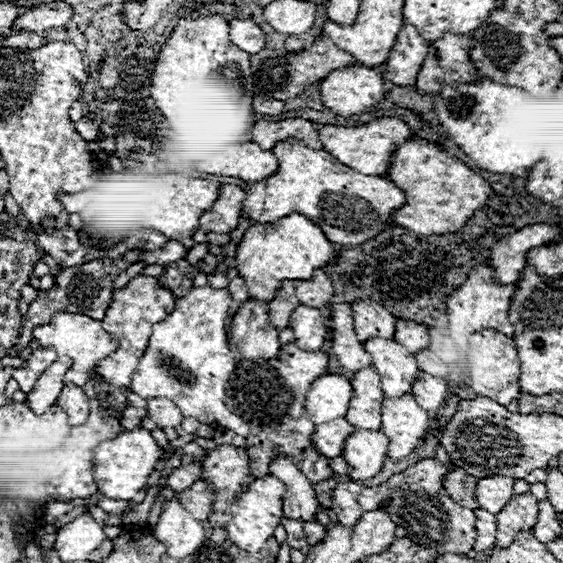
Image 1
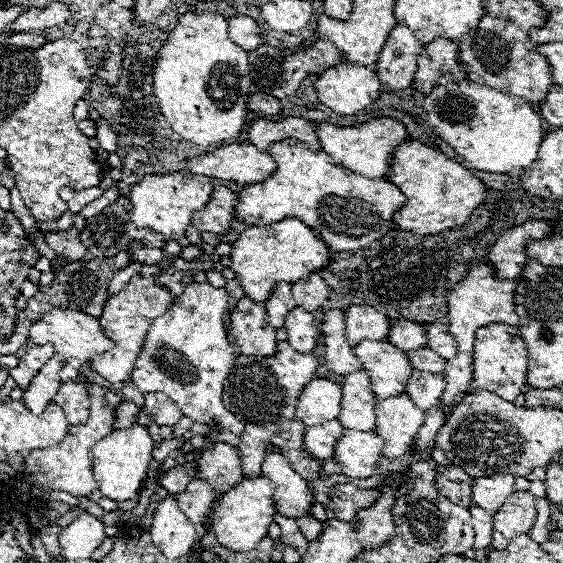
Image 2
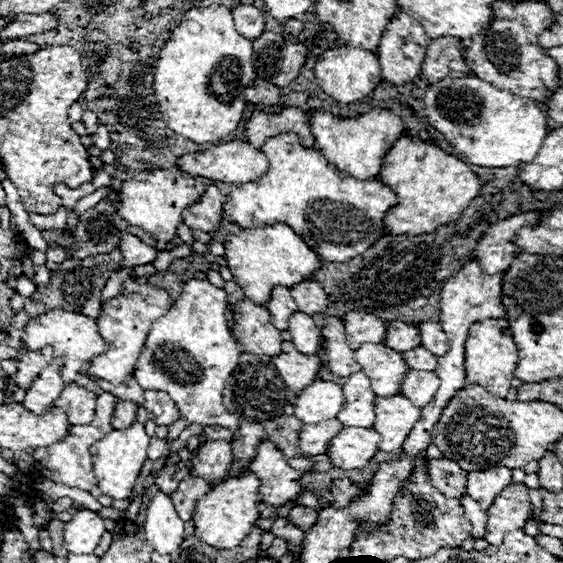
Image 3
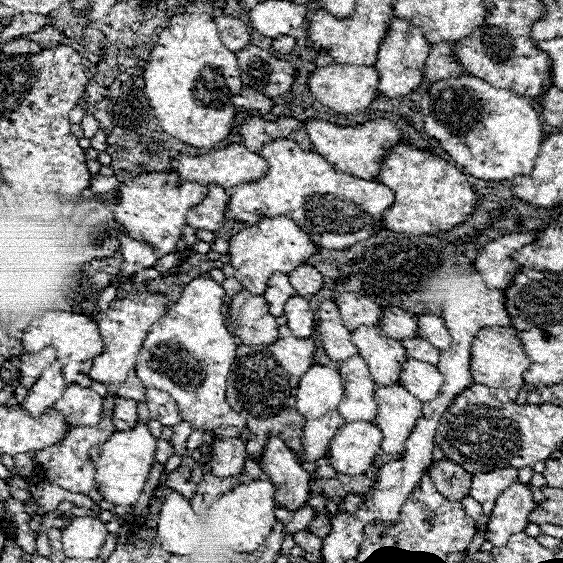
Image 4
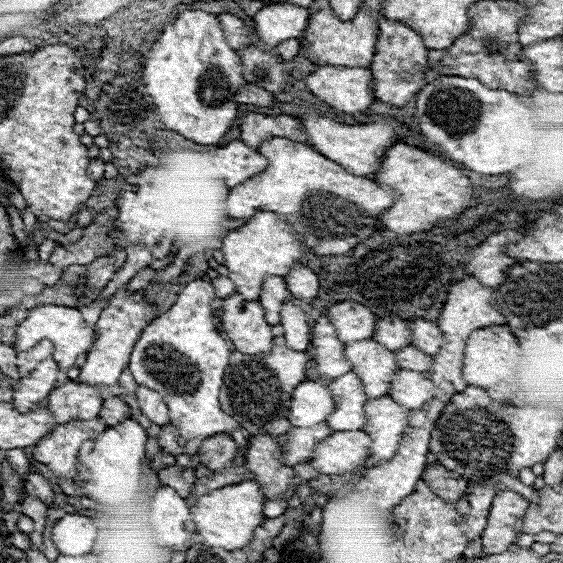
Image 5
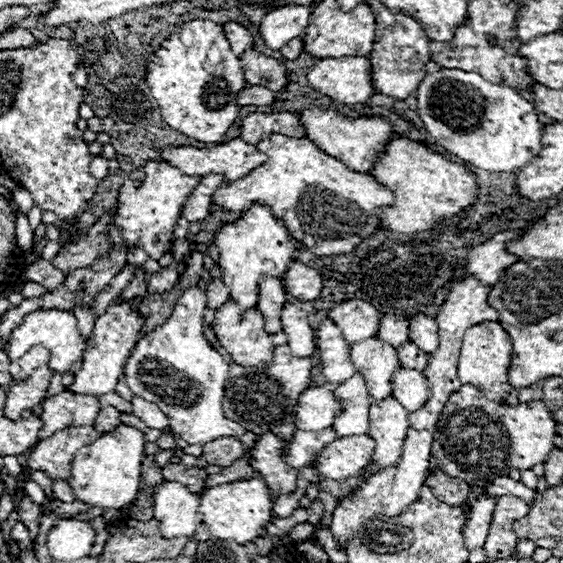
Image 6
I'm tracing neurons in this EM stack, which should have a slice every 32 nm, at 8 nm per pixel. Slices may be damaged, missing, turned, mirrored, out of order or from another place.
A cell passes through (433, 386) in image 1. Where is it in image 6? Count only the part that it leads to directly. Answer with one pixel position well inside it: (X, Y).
(412, 390)

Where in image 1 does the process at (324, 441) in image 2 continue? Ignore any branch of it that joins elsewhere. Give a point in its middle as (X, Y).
(330, 438)

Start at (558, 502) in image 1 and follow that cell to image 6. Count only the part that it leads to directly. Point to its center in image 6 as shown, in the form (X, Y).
(556, 468)

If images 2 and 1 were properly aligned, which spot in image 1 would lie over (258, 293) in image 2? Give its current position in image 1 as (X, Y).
(260, 292)

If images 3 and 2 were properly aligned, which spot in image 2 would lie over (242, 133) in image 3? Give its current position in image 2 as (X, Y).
(243, 136)

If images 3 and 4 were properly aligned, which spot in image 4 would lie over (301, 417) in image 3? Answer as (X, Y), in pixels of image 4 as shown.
(306, 410)

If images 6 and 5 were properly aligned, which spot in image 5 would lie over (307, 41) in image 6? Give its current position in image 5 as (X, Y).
(304, 45)

